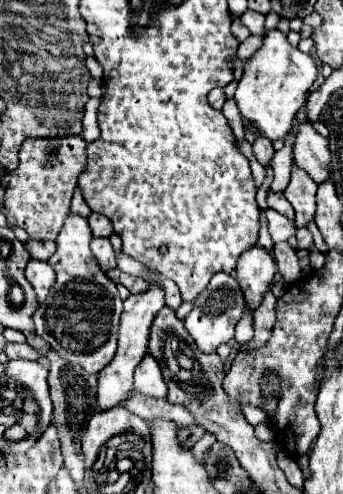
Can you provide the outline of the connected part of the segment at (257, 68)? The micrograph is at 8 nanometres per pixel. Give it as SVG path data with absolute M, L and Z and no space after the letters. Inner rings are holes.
M265 30L261 48L243 64L243 78L239 80L235 102L245 118L249 118L269 140L285 138L293 128L295 114L305 104L305 94L317 78L319 66L311 54L291 46L281 30Z

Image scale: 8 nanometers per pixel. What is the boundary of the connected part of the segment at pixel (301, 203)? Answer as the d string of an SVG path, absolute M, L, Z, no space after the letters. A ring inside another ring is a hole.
M293 164L291 182L285 188L285 198L295 208L295 226L305 226L307 222L313 220L315 192L317 192L317 184L307 176L307 172L303 172Z

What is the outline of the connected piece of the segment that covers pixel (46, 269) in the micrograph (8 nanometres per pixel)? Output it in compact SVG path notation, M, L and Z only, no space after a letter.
M29 260L27 268L25 268L25 276L31 282L35 294L37 294L37 302L43 302L51 284L55 282L55 272L47 262L41 260Z

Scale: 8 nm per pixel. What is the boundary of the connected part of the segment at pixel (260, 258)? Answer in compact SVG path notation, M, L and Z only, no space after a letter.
M259 244L251 246L237 260L235 278L243 290L243 296L249 308L257 308L261 304L261 296L263 292L267 292L273 280L273 274L275 274L275 260Z

